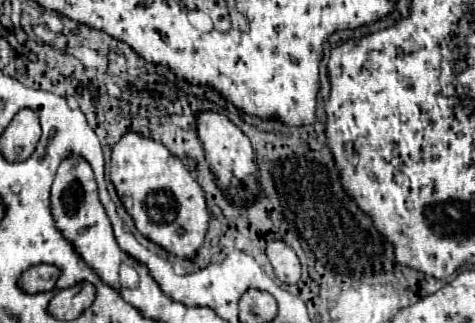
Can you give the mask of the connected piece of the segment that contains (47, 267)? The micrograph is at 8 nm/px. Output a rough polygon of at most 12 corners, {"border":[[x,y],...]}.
{"border":[[54,264],[28,268],[20,288],[28,294],[52,290],[60,270]]}

